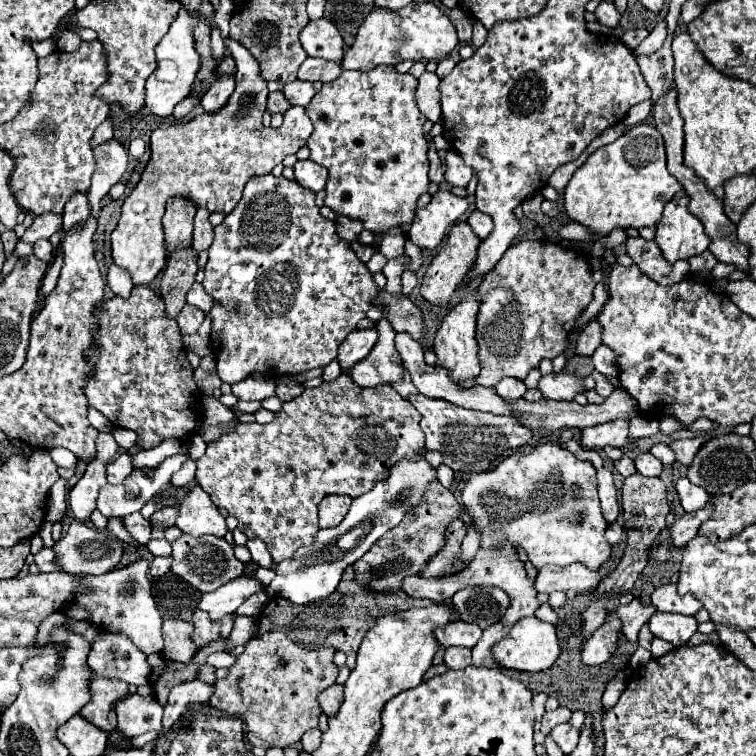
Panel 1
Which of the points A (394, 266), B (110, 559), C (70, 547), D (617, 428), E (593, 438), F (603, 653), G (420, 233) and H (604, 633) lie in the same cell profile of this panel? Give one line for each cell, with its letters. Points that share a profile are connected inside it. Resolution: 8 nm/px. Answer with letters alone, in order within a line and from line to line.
A
B C
D E
F H
G

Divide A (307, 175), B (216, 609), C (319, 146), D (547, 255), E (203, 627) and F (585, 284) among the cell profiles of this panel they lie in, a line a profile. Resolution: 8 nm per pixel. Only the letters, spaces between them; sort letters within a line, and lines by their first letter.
A
B
C
D F
E

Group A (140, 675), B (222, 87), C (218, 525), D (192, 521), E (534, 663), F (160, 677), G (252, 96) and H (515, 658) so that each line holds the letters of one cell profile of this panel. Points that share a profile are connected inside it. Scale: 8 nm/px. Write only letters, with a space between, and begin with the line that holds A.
A
B
C D
E H
F
G

